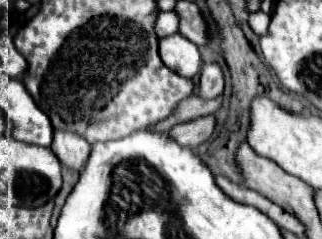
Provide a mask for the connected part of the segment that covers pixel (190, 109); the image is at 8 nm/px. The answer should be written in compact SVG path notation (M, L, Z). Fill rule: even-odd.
M191 96L187 100L183 100L175 114L169 116L167 120L159 122L155 126L155 130L159 132L167 132L171 130L171 126L179 124L179 122L187 122L187 120L193 120L193 118L199 118L199 116L207 116L207 114L215 114L219 108L221 108L221 102L223 102L223 96L217 96L215 100L203 100L199 96Z

